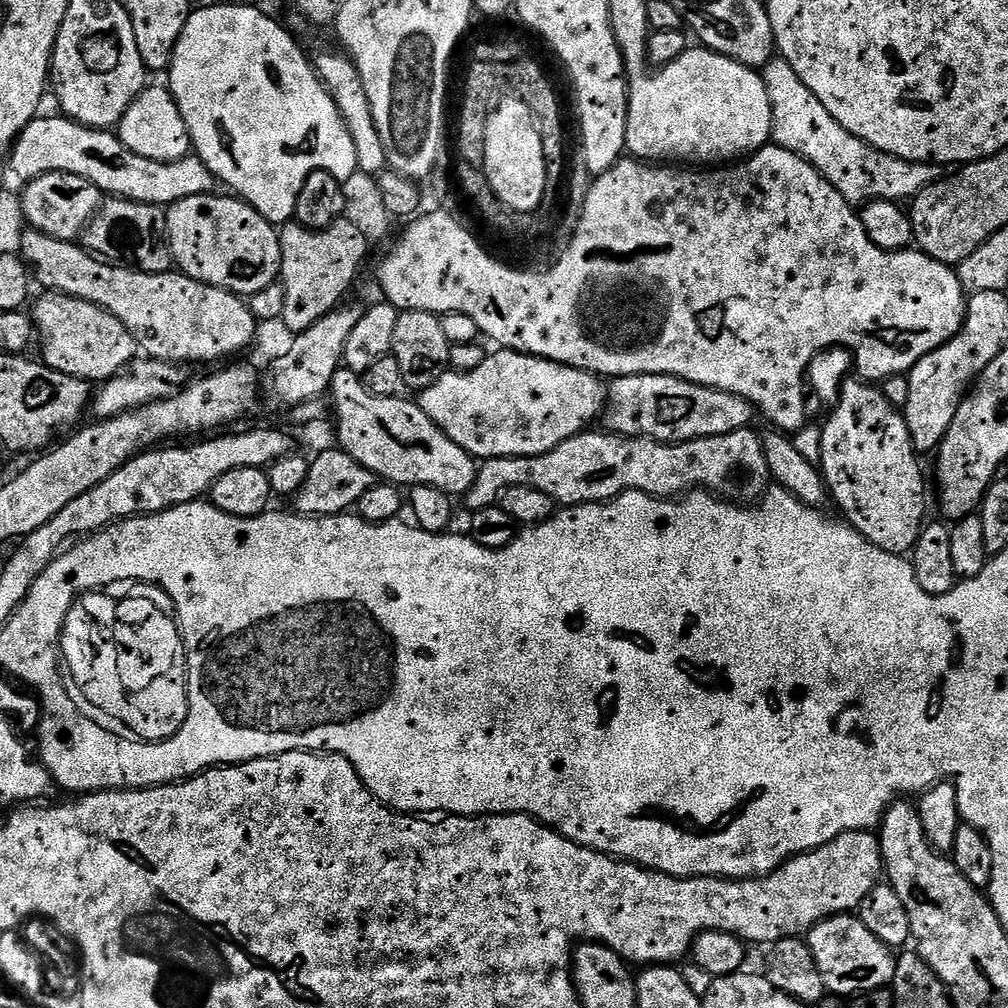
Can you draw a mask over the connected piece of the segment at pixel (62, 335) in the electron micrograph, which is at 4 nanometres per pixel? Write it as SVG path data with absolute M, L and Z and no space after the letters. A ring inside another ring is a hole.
M49 291L37 302L36 309L31 309L30 315L38 333L38 344L40 340L39 355L43 363L62 374L70 374L74 378L89 382L103 382L127 369L137 359L138 345L130 330L126 330L126 326L122 326L118 318L114 318L105 308L99 308L96 304L68 296L65 292Z

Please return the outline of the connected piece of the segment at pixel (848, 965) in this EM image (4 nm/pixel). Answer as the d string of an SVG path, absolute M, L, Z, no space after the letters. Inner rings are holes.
M841 914L829 916L821 924L815 924L811 932L807 933L806 942L814 954L814 962L818 966L818 974L822 974L822 982L829 993L841 998L855 998L866 992L873 992L875 988L886 988L891 985L896 969L896 956L893 949L883 944L873 932L860 921L859 915Z

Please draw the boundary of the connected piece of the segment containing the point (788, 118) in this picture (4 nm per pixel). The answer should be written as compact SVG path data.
M773 58L764 65L762 75L772 107L771 143L813 164L848 204L863 206L872 200L908 202L923 188L929 188L941 179L941 165L931 162L919 164L891 156L850 134L850 130L846 130L846 126L842 126L838 118L834 118L818 98L814 98L814 90L794 74L794 66L790 66L790 62Z

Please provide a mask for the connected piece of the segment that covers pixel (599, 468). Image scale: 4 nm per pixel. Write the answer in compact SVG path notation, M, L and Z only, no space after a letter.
M751 427L742 430L734 430L730 434L722 434L721 436L707 436L706 438L697 438L696 440L684 440L680 444L661 444L659 440L650 440L646 436L618 436L607 430L599 430L600 432L592 432L593 430L585 430L579 432L574 438L566 438L566 442L562 442L558 446L554 446L554 450L550 450L541 456L503 456L502 458L494 458L493 460L483 461L476 469L476 477L474 478L474 486L470 486L470 490L464 493L462 503L468 507L469 513L478 510L486 510L493 507L499 501L502 493L507 488L514 486L530 486L534 490L542 490L542 494L546 494L560 506L571 506L574 504L599 504L614 500L623 492L645 492L648 496L657 498L676 498L681 494L687 493L689 490L707 490L729 502L756 502L760 497L768 491L770 487L770 477L768 467L766 466L766 454L764 453L764 442L761 433L752 432Z

